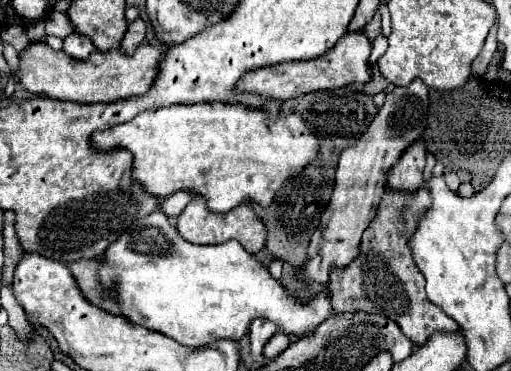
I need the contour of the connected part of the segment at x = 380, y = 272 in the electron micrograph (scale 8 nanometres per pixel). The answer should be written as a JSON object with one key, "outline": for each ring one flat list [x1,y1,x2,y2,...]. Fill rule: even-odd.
{"outline":[[423,188,415,194,401,194,385,190,377,216,363,232,361,256,355,258,345,270,333,270,329,280,331,306,335,314,341,312,373,312,397,322,401,332,415,344,423,346,429,336,437,332,455,332,459,326,439,306,431,304,425,296,425,278,413,262,409,240,417,230,419,218,431,208,431,194],[411,208,411,228,407,210]]}

